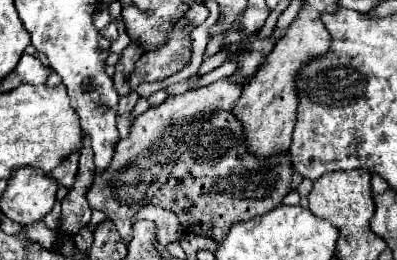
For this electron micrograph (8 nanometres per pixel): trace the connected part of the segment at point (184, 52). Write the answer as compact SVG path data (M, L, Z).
M186 18L174 22L172 30L168 30L166 34L166 44L140 56L128 78L132 90L136 90L144 82L162 82L168 76L180 72L184 66L188 66L192 58L190 34L184 32L188 24L190 22Z

